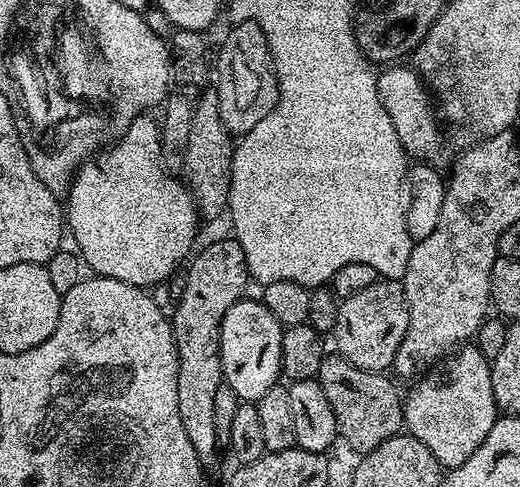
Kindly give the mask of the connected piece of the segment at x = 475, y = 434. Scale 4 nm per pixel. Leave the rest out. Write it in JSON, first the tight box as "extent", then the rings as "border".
{"extent":[403,345,499,469],"border":[[[476,345],[462,346],[455,358],[457,363],[451,364],[445,375],[453,383],[469,379],[469,387],[441,387],[439,380],[425,377],[403,399],[404,430],[423,441],[445,469],[463,465],[467,457],[483,445],[487,433],[491,433],[491,425],[495,425],[499,418],[495,393],[491,389],[490,360],[485,359]]]}

